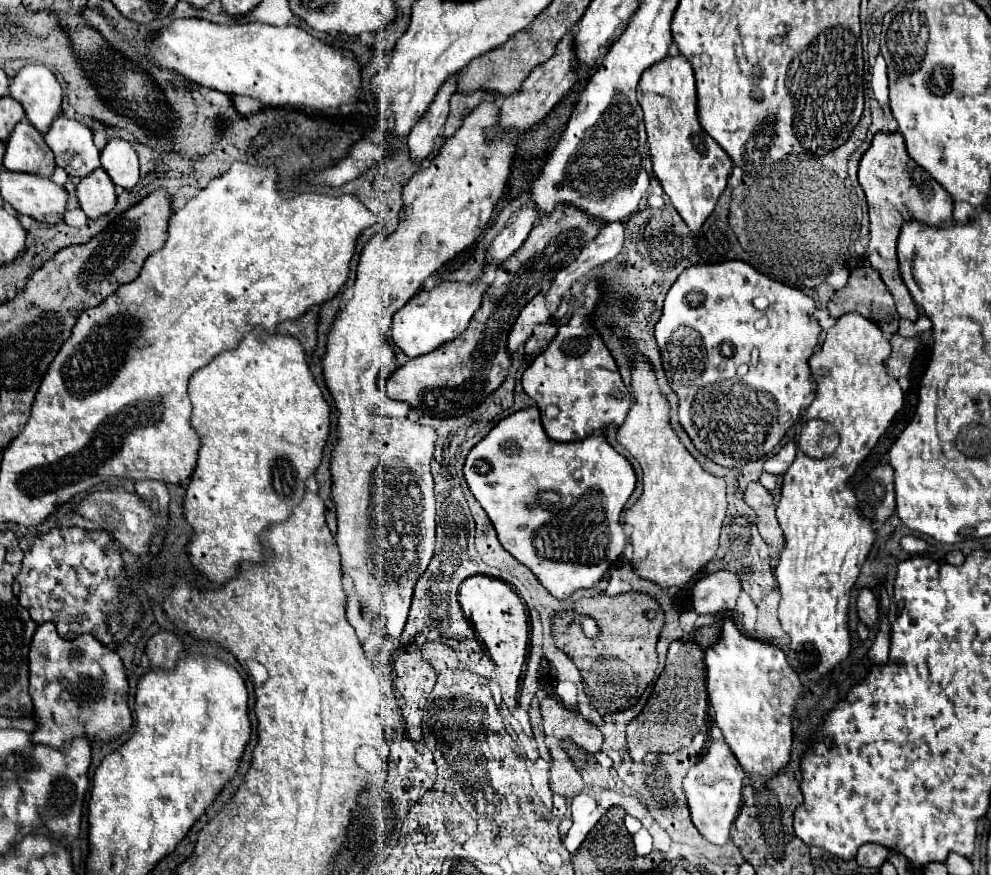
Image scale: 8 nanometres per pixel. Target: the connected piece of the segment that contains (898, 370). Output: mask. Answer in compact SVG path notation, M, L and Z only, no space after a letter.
M892 334L890 344L892 344L892 354L886 360L886 370L892 378L898 380L910 374L914 352L918 348L918 338L902 338L900 334Z

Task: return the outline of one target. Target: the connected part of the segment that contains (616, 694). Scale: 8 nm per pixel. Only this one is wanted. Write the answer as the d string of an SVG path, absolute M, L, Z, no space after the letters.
M626 592L614 598L594 596L586 602L590 602L590 618L596 622L602 620L600 636L596 640L588 640L582 626L572 622L570 626L554 628L556 644L578 666L584 680L584 692L602 716L606 712L628 710L640 700L646 686L654 680L658 668L656 642L664 628L662 606L658 606L652 596L642 592Z

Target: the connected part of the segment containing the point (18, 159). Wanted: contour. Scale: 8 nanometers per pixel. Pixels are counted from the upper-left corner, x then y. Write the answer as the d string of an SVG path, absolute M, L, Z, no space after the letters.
M26 118L14 126L6 142L4 166L12 172L32 172L40 176L52 176L56 168L52 150L46 146L42 134L30 126Z

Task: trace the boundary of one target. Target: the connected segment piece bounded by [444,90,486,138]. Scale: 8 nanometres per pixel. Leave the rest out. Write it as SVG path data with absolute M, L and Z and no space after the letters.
M476 90L472 94L460 94L456 92L450 100L450 116L446 120L446 128L444 128L444 136L452 136L460 126L462 126L462 120L480 104L480 100L486 96L486 92L482 90Z

